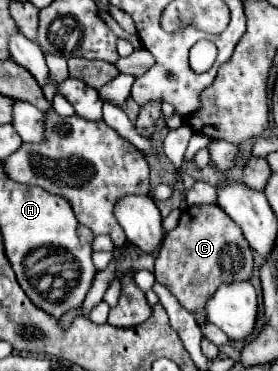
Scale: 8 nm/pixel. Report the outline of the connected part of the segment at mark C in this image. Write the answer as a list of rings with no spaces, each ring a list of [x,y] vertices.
[[[201,204],[185,208],[175,230],[165,234],[159,254],[155,258],[155,278],[157,282],[169,286],[175,298],[195,314],[197,322],[205,320],[205,300],[221,286],[237,282],[239,278],[247,280],[253,270],[253,252],[243,238],[241,228],[217,206]]]

